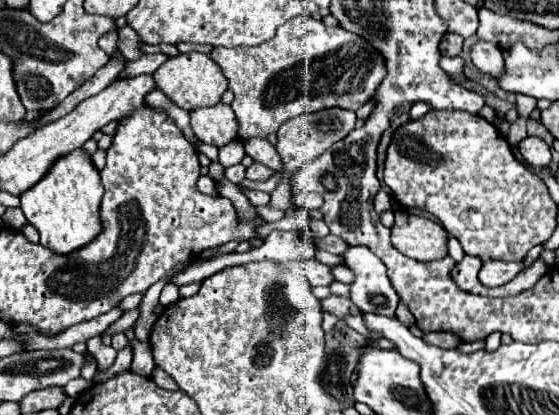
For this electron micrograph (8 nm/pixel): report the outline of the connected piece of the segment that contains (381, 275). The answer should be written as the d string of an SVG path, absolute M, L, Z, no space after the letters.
M352 246L342 256L346 258L346 266L356 276L350 288L352 302L362 312L396 318L396 306L400 298L388 280L382 260L374 256L366 246Z

